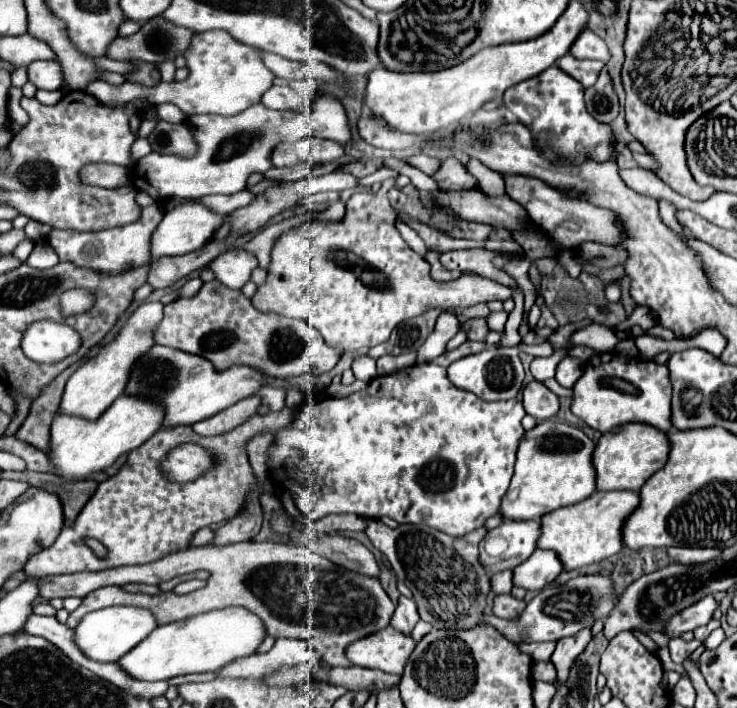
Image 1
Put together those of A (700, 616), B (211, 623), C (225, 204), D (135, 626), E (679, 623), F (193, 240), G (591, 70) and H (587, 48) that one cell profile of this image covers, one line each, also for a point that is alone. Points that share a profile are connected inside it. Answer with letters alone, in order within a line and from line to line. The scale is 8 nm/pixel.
A E
B
C
D
F
G
H

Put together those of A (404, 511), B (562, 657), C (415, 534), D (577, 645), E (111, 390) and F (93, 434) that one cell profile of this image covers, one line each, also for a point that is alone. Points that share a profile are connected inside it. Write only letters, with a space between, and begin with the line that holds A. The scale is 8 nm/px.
A
B D
C
E
F

